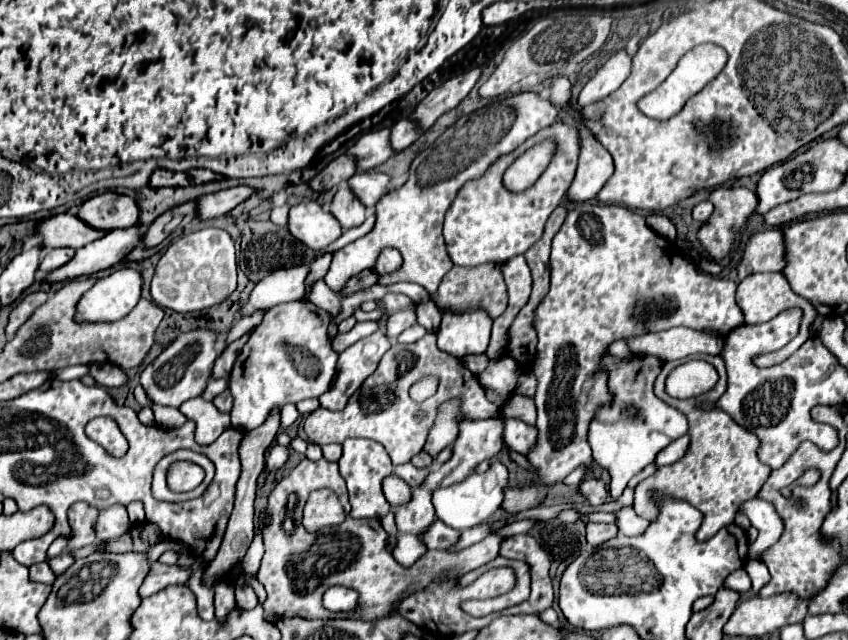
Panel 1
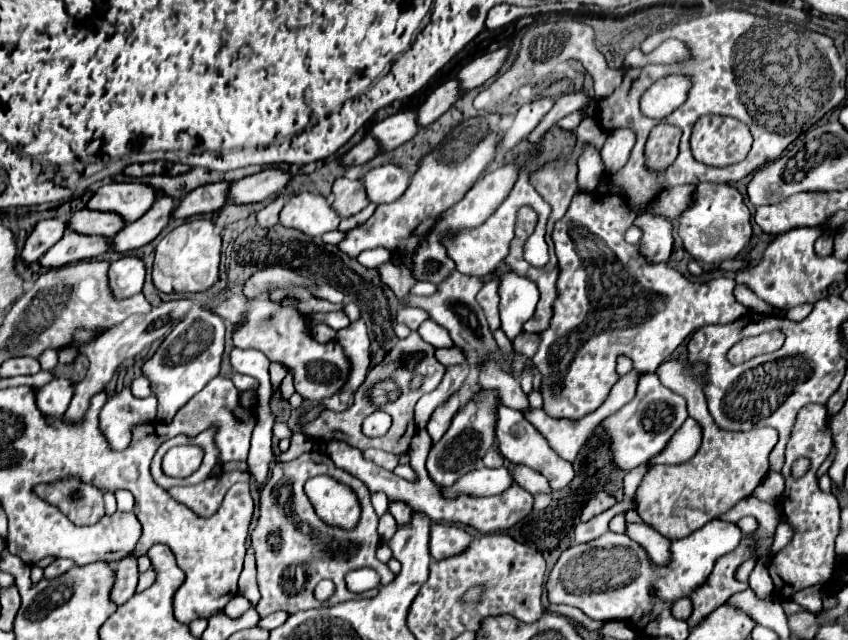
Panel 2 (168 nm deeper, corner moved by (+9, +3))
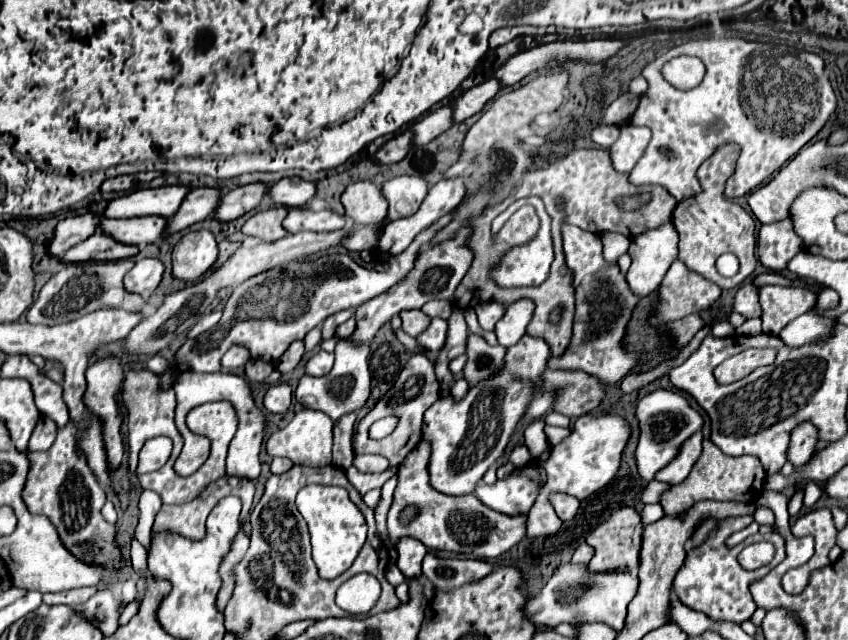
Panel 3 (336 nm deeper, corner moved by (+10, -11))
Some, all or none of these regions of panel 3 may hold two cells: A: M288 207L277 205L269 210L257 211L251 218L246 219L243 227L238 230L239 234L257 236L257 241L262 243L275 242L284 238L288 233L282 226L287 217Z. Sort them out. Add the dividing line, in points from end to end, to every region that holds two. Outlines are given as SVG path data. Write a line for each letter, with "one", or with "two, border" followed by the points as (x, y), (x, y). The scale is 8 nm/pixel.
A: one

